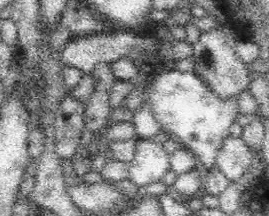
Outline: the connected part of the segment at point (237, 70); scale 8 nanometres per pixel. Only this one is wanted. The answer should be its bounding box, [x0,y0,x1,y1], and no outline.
[193,25,253,101]

